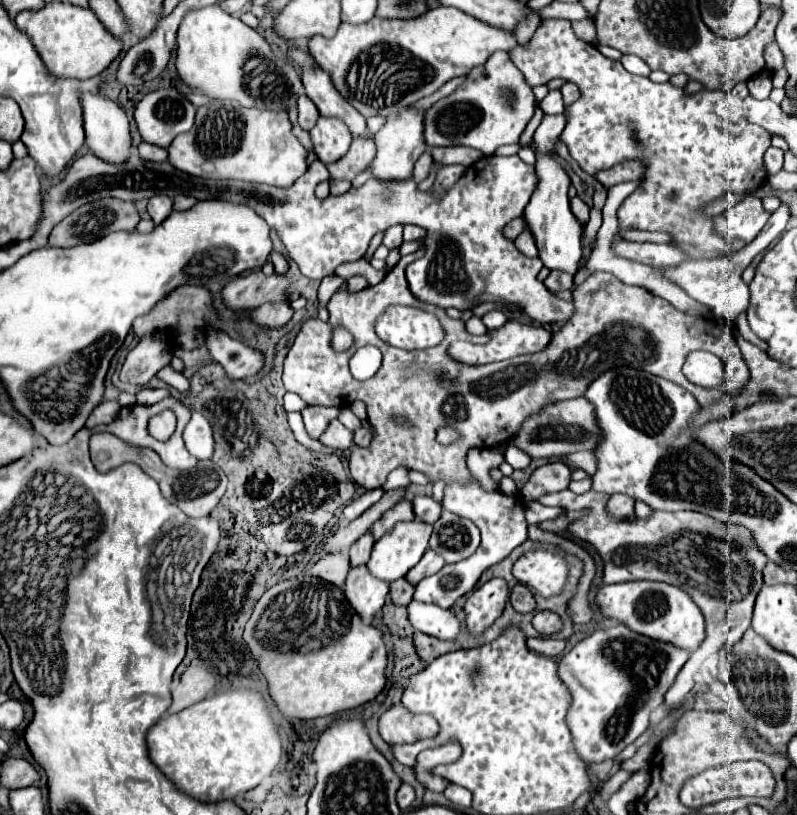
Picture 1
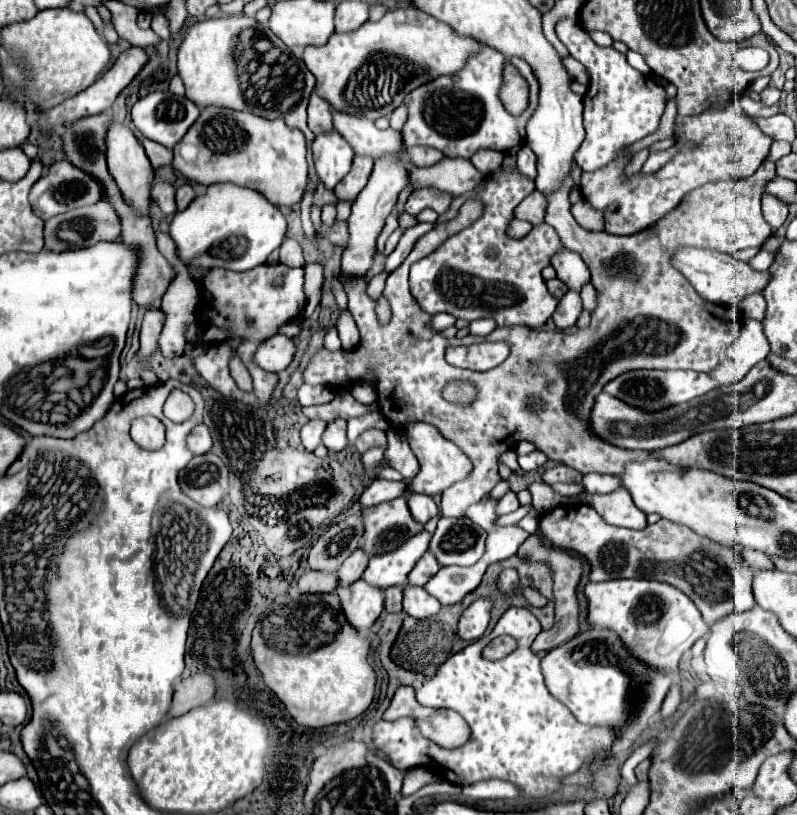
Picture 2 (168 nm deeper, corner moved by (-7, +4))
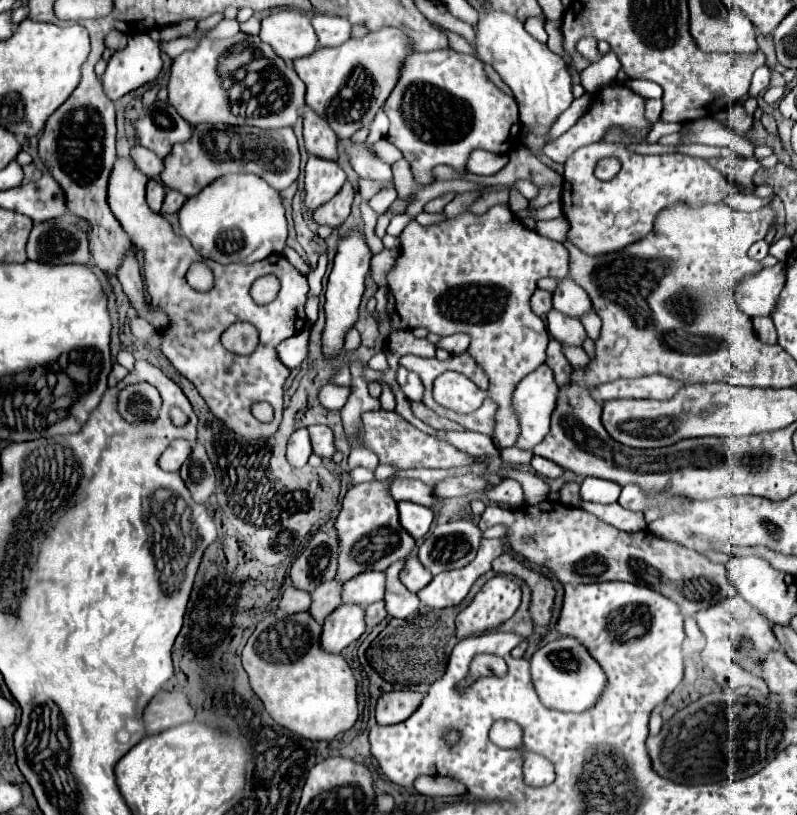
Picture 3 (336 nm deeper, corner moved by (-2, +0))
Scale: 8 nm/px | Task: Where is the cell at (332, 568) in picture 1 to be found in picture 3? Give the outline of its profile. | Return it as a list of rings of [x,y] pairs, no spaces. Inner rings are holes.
[[[288,587],[282,593],[282,599],[278,603],[278,609],[284,613],[302,613],[308,607],[310,607],[310,593],[294,589],[294,587]]]

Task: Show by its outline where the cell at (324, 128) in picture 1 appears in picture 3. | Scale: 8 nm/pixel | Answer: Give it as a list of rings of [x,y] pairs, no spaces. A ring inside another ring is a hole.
[[[314,155],[308,159],[304,173],[304,205],[310,211],[328,203],[346,181],[346,173],[338,163],[318,159]]]

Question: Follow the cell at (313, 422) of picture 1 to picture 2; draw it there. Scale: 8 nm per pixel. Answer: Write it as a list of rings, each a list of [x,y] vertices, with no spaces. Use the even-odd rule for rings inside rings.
[[[313,419],[309,421],[303,429],[301,429],[301,441],[305,445],[307,451],[313,451],[319,443],[321,443],[321,437],[323,437],[323,429],[327,427],[327,421],[323,419]]]

